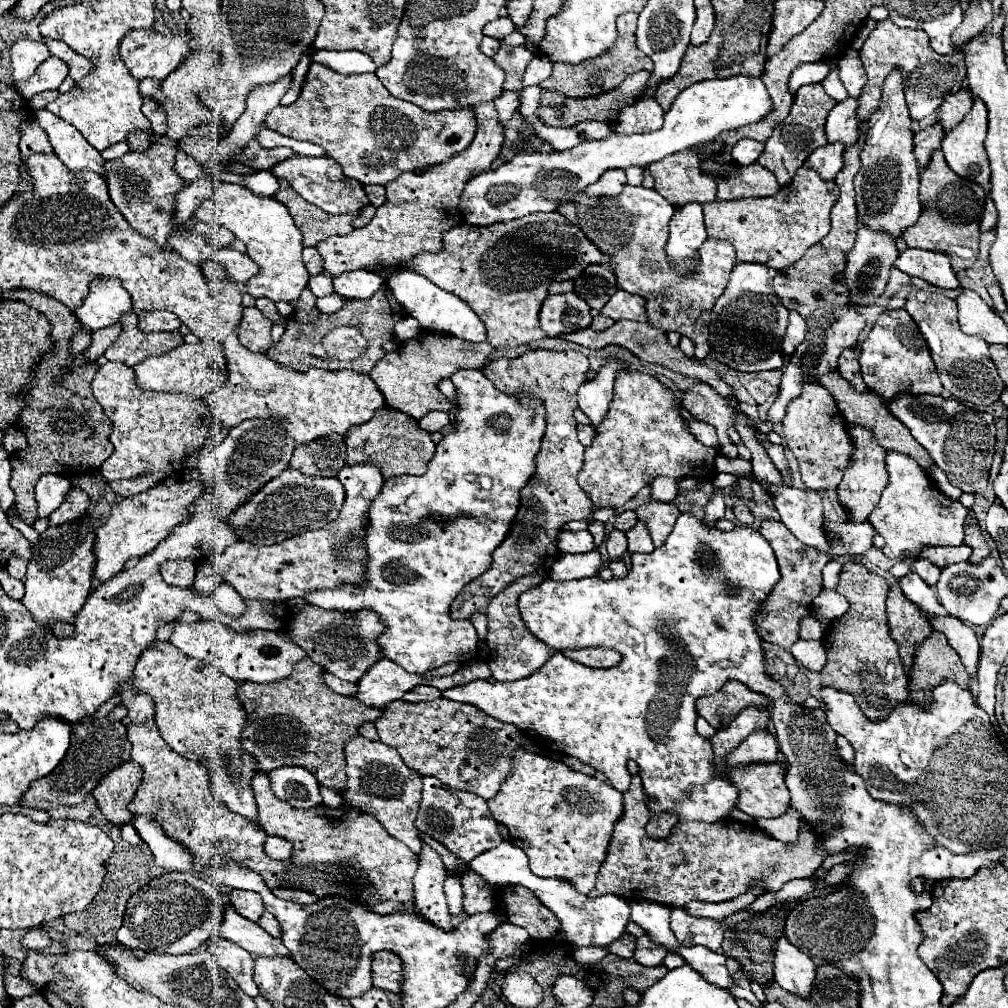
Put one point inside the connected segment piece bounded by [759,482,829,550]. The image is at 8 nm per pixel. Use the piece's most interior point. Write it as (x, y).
(801, 511)

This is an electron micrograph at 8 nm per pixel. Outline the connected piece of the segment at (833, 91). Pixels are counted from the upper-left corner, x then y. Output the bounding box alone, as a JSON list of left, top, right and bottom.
[823,69,849,102]

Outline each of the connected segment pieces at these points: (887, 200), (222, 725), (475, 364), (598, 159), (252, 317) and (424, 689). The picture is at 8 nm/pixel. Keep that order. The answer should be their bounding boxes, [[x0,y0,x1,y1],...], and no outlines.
[[855,70,921,236],[131,642,257,822],[369,330,493,420],[459,76,771,226],[237,308,273,352],[403,686,443,702]]

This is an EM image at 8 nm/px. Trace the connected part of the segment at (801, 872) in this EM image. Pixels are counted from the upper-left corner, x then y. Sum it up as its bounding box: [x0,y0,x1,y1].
[589,774,827,906]

